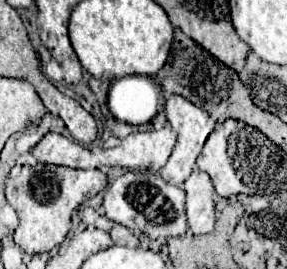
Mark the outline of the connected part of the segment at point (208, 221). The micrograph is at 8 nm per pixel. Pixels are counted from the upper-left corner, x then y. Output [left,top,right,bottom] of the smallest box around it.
[183,170,215,236]

